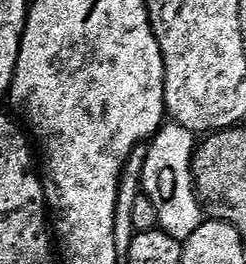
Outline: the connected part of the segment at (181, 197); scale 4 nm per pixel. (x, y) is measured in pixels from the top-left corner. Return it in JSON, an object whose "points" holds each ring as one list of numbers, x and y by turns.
{"points":[[167,123,151,138,146,146,147,157,142,158,141,189,153,203,158,228,182,242,186,242,187,237,193,235,193,231,197,231,197,227,201,227,205,220,199,196,195,193,195,180,191,174,191,158,195,155,196,144,196,134,180,125]]}

